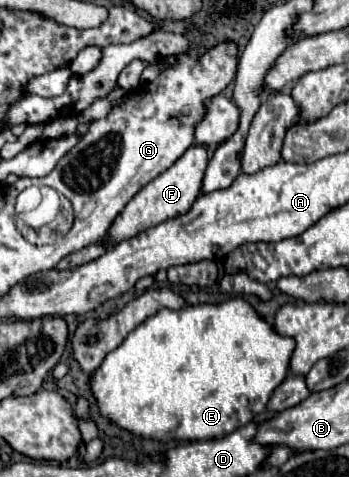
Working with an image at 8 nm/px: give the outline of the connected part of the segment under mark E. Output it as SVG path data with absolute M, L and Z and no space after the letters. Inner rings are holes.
M239 297L221 305L195 305L179 311L161 309L133 329L125 341L101 361L89 377L89 387L99 413L137 437L163 443L205 441L223 437L251 423L255 415L265 411L275 385L289 373L287 365L293 349L295 341L291 341L291 337L275 333L275 329L257 317L253 307Z

